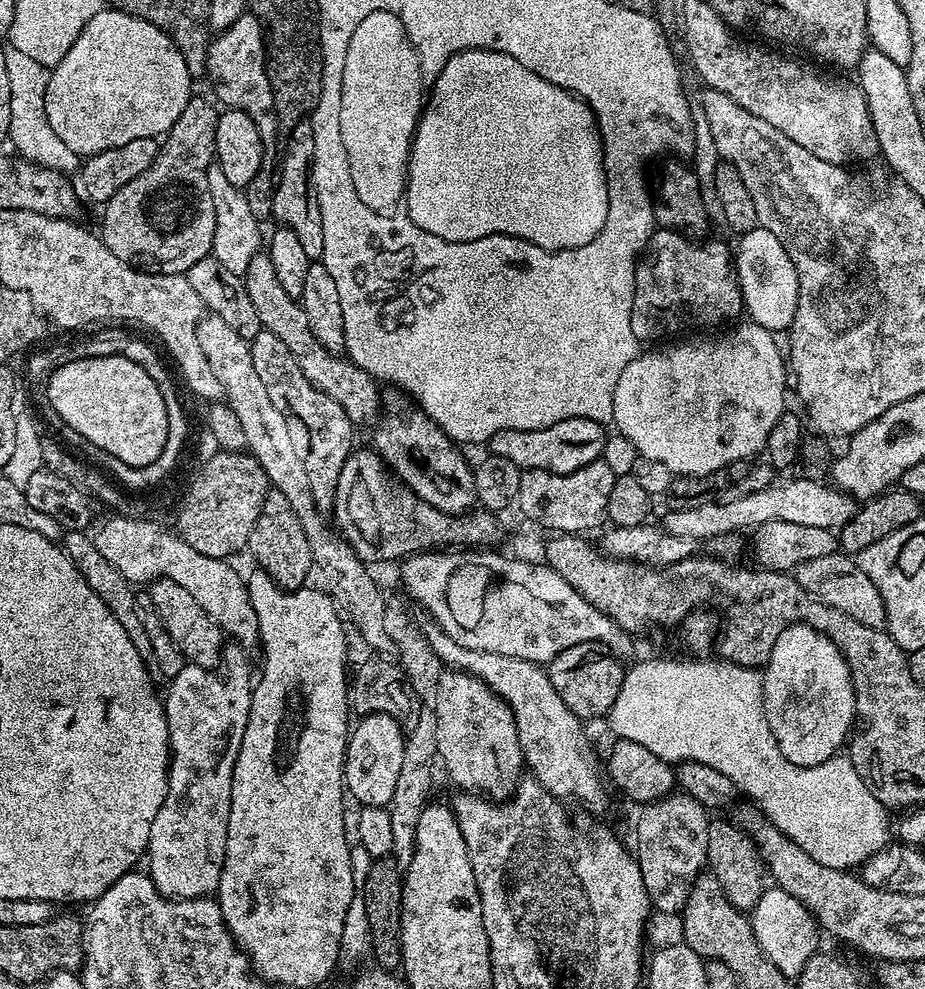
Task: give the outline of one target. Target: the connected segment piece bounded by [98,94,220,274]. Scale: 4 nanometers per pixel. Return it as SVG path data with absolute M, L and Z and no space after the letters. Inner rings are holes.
M199 94L193 95L178 122L174 122L172 129L163 137L160 153L154 162L150 162L150 167L142 170L134 182L126 182L126 186L122 186L122 190L103 205L104 221L98 232L105 246L118 259L125 262L136 262L137 259L145 269L151 270L160 262L154 262L148 254L172 256L172 252L186 252L186 248L190 248L190 256L186 256L188 260L180 262L180 273L187 274L194 262L202 262L202 258L211 253L216 215L214 198L210 198L208 170L214 164L214 130L219 117L218 108L210 101L203 100ZM166 228L168 232L170 228L176 230L176 242L168 242L168 246L164 240Z

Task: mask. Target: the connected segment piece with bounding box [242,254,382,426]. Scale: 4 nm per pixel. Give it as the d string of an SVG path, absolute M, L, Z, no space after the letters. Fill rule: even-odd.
M257 254L244 271L242 279L246 294L250 294L250 302L254 302L254 310L258 310L261 329L274 334L274 338L279 338L290 349L290 354L294 354L294 362L298 362L302 374L306 374L309 382L322 390L322 394L330 394L330 398L334 398L334 402L346 410L346 418L350 418L353 425L360 426L372 419L375 421L382 412L381 385L369 372L343 355L328 352L326 346L314 338L300 301L290 298L290 294L282 290L270 258L266 254Z

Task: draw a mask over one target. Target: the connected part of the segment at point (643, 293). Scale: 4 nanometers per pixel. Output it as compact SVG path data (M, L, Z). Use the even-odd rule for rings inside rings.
M653 231L637 263L634 278L630 326L637 340L647 342L660 340L663 336L675 337L687 333L684 332L687 328L716 330L735 321L735 316L744 312L733 249L727 248L720 240L712 239L697 242L677 232Z

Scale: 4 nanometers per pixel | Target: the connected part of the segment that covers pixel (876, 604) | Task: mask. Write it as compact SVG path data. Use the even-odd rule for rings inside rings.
M838 550L823 558L810 558L794 569L794 575L798 586L802 586L811 599L834 606L834 610L842 610L842 614L850 614L850 618L854 618L854 622L862 622L862 626L885 627L886 606L882 602L882 594L878 594L878 586L866 578L866 573L851 555Z

